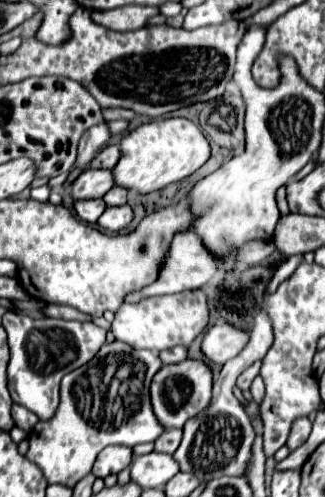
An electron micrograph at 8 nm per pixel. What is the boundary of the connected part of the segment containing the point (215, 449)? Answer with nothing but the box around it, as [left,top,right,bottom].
[174,307,274,481]

